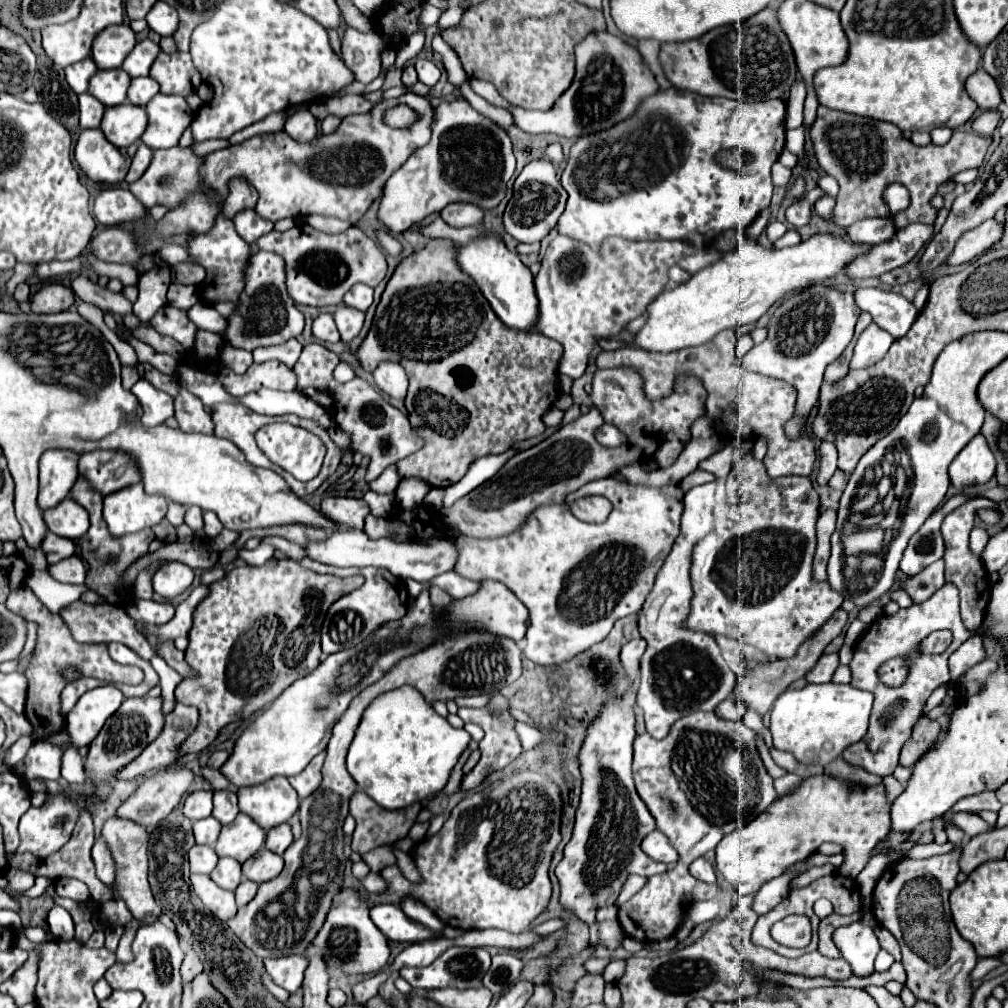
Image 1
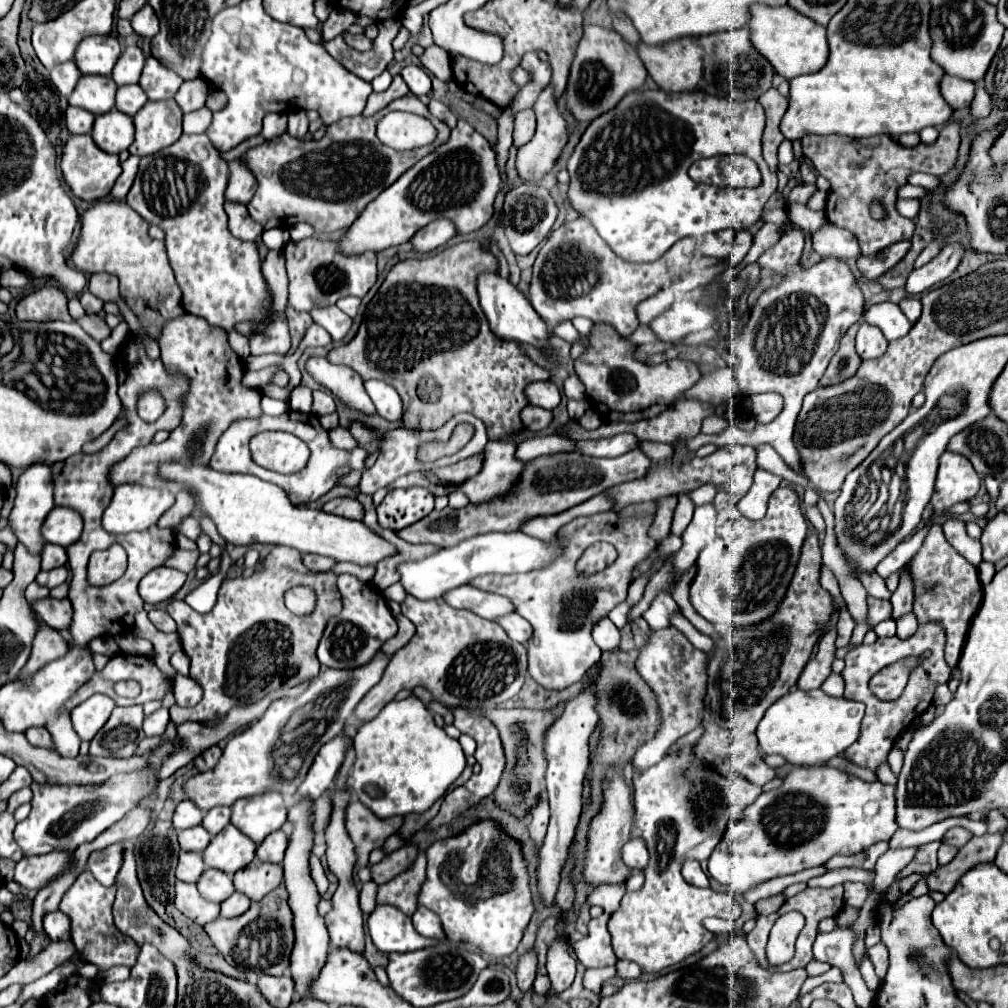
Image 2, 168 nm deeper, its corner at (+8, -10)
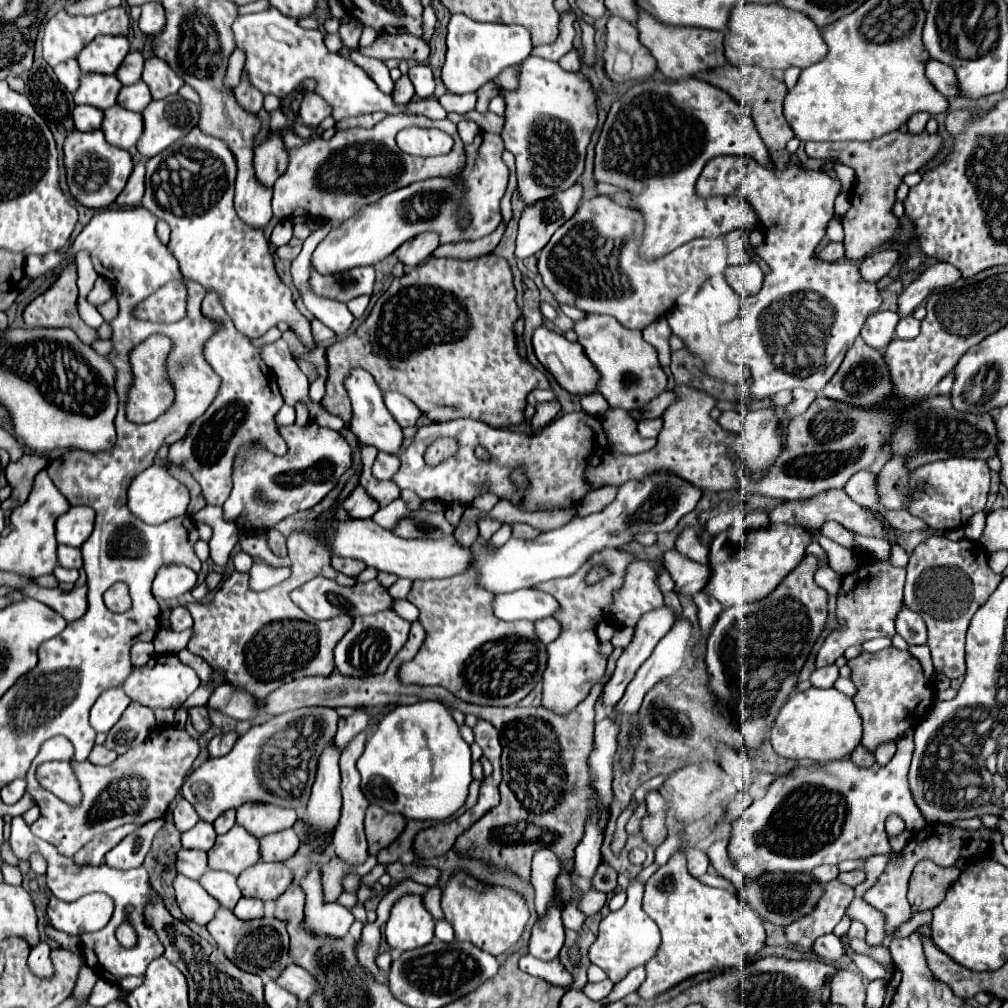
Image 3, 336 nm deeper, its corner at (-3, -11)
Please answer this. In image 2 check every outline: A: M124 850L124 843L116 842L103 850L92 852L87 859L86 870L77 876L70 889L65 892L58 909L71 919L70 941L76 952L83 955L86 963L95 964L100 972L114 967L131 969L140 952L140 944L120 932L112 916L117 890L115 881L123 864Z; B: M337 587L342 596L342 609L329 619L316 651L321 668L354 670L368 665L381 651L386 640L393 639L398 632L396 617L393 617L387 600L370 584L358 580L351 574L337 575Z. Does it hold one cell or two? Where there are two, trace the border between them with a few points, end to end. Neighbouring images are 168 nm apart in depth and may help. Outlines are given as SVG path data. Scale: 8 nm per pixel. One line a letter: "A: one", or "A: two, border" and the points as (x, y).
A: two, border (86, 868), (98, 881), (105, 885), (114, 884)
B: one

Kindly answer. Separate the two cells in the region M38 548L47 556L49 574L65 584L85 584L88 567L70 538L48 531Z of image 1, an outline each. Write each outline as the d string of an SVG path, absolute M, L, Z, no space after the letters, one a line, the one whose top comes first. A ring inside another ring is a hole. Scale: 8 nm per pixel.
M48 531L38 548L47 556L48 564L57 564L78 554L75 542Z
M79 553L57 564L50 564L48 571L55 580L65 584L85 584L88 578L88 567Z

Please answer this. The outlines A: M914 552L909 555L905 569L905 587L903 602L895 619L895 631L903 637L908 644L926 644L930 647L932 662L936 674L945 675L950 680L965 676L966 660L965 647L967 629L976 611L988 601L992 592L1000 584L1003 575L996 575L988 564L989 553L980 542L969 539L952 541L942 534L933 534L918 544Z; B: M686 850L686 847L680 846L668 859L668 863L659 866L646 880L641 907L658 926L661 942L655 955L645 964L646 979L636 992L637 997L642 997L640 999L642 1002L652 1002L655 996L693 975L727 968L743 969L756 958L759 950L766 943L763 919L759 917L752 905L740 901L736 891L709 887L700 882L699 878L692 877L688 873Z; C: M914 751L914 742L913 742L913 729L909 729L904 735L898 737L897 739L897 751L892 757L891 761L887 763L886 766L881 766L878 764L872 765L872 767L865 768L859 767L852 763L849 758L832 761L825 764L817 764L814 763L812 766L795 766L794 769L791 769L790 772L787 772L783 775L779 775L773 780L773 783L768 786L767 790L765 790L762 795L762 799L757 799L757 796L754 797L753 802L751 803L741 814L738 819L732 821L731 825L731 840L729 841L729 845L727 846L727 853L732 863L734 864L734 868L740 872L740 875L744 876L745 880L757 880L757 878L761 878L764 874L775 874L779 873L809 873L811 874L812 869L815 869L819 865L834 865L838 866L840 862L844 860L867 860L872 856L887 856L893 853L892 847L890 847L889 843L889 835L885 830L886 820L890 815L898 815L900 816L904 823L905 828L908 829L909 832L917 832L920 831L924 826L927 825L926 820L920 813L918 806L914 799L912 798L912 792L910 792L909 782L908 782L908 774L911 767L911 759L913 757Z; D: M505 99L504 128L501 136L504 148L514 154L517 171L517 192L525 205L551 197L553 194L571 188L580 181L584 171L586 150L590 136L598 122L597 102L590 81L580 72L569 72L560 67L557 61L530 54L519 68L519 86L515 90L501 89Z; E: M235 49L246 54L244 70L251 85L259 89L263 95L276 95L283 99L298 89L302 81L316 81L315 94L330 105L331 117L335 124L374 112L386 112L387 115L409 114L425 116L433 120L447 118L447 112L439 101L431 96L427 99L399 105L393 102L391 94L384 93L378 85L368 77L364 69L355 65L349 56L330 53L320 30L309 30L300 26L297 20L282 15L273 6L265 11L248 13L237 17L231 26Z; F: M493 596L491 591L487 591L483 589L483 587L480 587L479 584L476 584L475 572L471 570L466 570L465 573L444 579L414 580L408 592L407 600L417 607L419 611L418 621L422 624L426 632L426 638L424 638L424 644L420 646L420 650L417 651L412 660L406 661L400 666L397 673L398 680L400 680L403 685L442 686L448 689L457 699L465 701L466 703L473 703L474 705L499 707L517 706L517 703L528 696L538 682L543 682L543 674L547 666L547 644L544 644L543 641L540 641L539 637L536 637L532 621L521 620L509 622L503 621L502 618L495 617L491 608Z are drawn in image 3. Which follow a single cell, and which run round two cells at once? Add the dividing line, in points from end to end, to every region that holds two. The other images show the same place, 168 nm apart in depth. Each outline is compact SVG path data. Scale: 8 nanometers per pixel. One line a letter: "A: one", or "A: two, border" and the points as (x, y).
A: two, border (902, 603), (907, 605), (923, 620), (926, 626), (927, 642)
B: one
C: one
D: one
E: one
F: one

